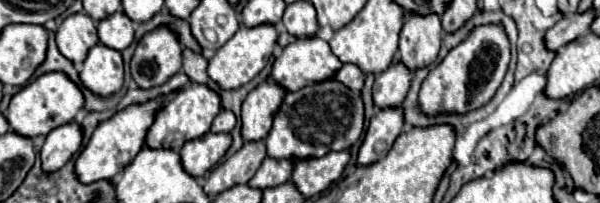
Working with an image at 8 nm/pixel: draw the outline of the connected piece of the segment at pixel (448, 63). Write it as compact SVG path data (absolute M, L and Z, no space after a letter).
M501 24L475 26L461 44L449 50L439 66L429 70L419 92L421 110L429 116L437 116L441 112L467 112L487 104L505 78L509 58L509 38Z

